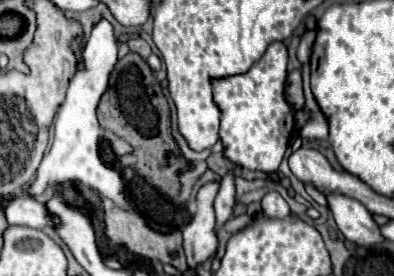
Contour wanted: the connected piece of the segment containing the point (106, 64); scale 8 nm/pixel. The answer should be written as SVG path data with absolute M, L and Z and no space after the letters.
M100 20L86 44L84 50L84 66L76 72L76 76L70 80L70 88L66 92L66 100L60 106L54 122L54 140L50 146L50 152L44 154L36 178L28 184L28 194L40 196L48 186L58 186L64 182L82 182L94 190L98 190L102 196L110 198L118 208L130 208L130 200L126 200L124 190L124 178L118 168L104 164L100 158L100 124L96 118L96 106L100 96L104 94L108 86L108 78L114 70L118 60L118 46L112 24L106 20Z

